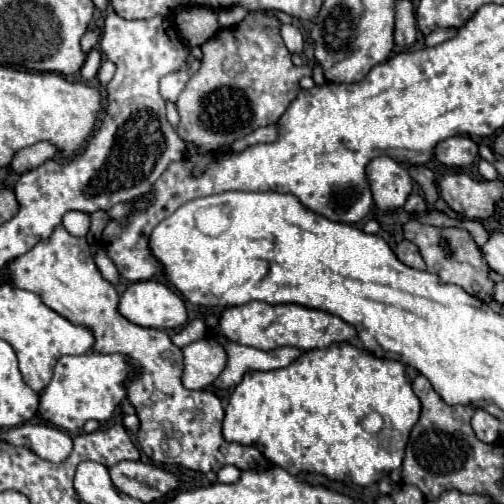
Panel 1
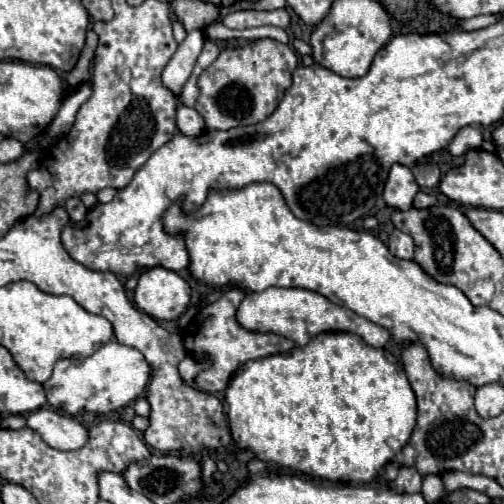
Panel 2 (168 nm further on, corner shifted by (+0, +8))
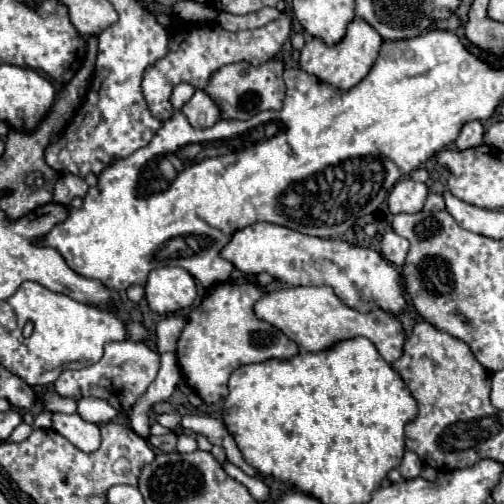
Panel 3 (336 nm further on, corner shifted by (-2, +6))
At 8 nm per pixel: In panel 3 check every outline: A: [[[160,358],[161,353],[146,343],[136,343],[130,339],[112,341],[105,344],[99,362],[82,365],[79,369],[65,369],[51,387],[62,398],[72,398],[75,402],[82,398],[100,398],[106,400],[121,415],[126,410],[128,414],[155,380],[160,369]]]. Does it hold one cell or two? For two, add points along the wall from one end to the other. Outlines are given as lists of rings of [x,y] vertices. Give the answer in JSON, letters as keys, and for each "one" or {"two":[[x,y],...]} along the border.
{"A":"one"}

